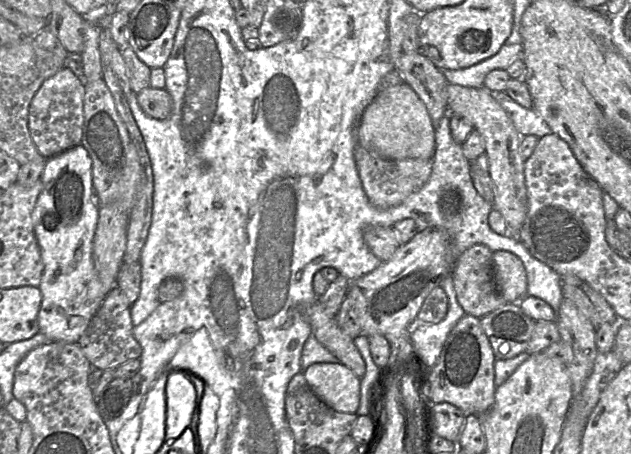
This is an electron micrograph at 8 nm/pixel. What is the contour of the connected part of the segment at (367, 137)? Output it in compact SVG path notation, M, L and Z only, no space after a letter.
M403 81L378 91L360 117L356 140L368 151L385 159L430 159L435 151L435 131L425 104Z

